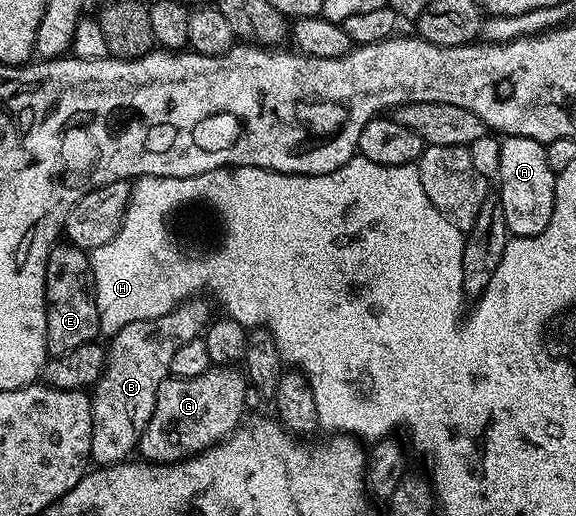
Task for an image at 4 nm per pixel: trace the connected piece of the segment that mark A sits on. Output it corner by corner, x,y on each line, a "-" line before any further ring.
507,136
501,141
496,195
502,203
511,237
539,236
546,229
554,209
555,175
552,166
548,166
548,154
543,141
525,136

